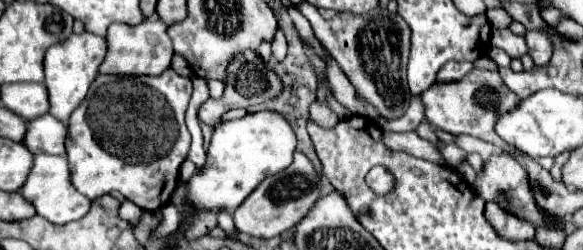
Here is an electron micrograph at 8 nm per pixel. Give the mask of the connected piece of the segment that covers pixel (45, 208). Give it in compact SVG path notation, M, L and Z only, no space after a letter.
M36 154L34 156L34 168L28 176L26 184L22 186L22 196L34 204L36 214L50 220L52 224L68 224L74 220L80 220L84 214L88 214L92 200L88 200L84 194L80 194L72 182L70 182L70 168L68 160L64 156L48 156L48 154Z

